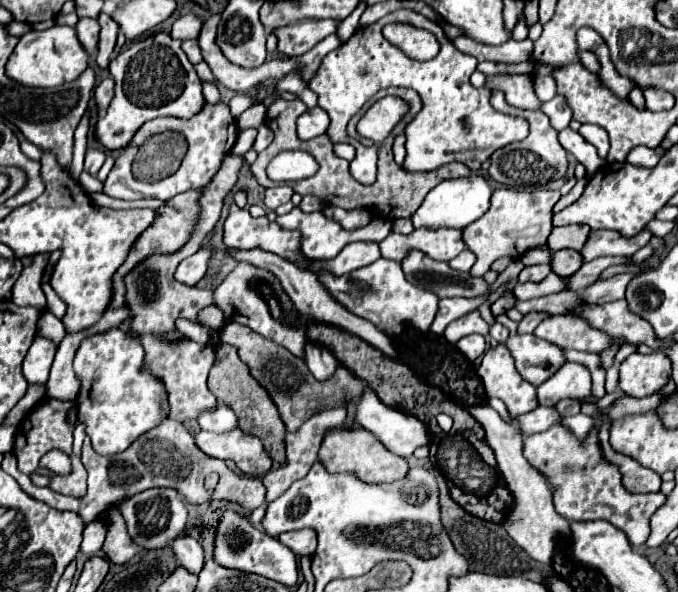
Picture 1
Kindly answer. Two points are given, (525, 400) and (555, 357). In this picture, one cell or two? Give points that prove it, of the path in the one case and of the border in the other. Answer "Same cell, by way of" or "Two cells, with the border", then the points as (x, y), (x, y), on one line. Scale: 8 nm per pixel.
Two cells, with the border (505, 343), (514, 358), (516, 369), (522, 376), (522, 379), (525, 379), (530, 385), (537, 388)

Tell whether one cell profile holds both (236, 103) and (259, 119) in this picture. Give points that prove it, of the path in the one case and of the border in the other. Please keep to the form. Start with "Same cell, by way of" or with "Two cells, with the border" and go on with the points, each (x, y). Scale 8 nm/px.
Two cells, with the border (237, 119), (238, 117), (240, 117), (240, 115), (242, 115), (242, 113), (244, 113), (244, 111), (246, 111), (246, 109), (249, 109), (254, 103)

